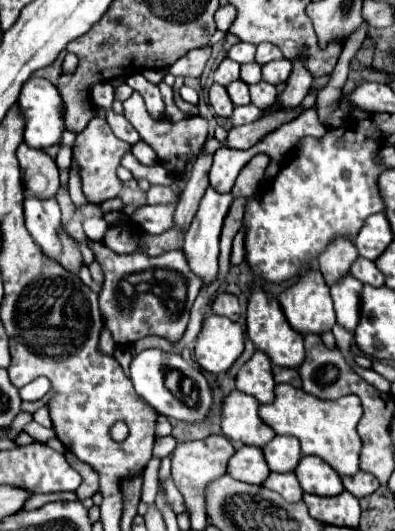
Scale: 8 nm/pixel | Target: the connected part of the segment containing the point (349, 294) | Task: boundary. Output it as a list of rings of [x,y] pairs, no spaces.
[[[347,273],[337,283],[331,285],[331,297],[335,303],[337,323],[351,331],[357,327],[357,321],[359,321],[361,289],[363,289],[363,283],[357,281],[351,273]]]

